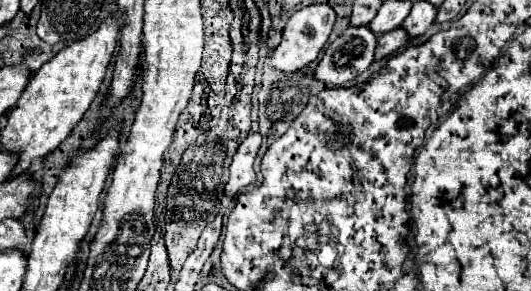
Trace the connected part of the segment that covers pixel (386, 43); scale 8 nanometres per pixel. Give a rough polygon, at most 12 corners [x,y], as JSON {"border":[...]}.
{"border":[[405,28],[379,36],[375,60],[381,60],[409,42]]}

